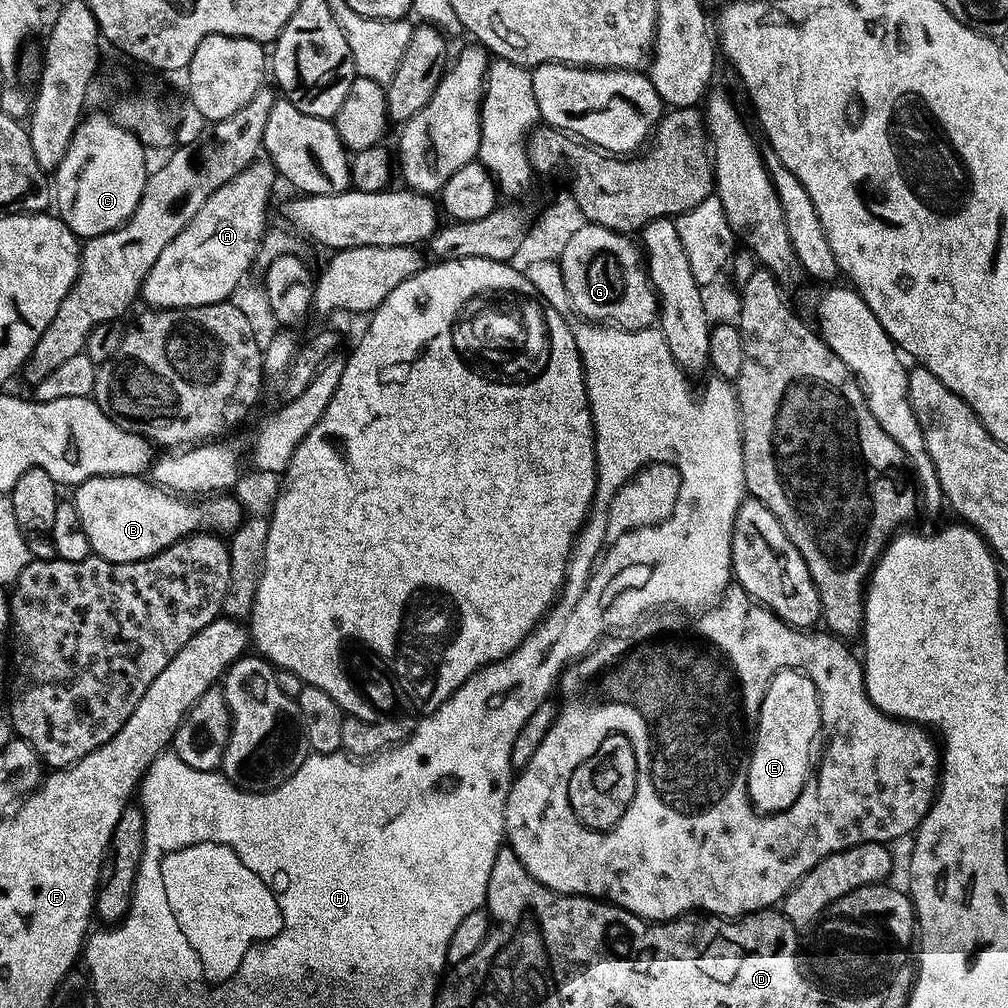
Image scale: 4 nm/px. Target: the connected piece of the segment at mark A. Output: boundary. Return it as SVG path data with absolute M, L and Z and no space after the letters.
M255 160L228 184L218 186L202 210L158 254L158 262L150 266L140 296L149 309L193 308L207 304L223 304L258 260L260 245L266 234L266 218L270 190L277 179L275 165L268 160Z

